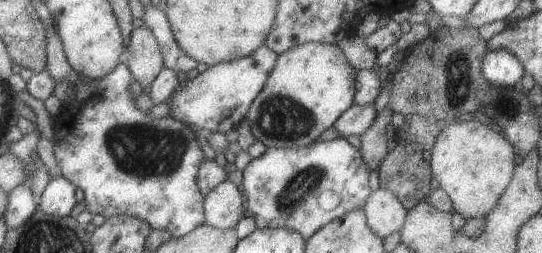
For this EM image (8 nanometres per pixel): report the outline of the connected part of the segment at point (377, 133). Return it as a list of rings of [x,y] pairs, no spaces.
[[[387,105],[378,113],[369,129],[361,135],[360,153],[370,172],[377,171],[381,161],[384,161],[388,154],[386,134],[387,126],[392,123],[393,114],[390,105]]]

